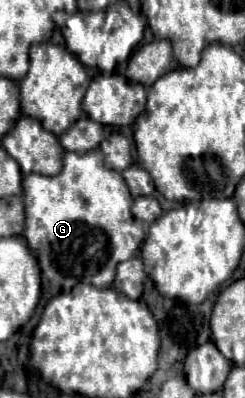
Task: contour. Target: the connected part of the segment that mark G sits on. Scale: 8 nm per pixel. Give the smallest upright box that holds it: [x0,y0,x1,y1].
[23,148,145,292]

